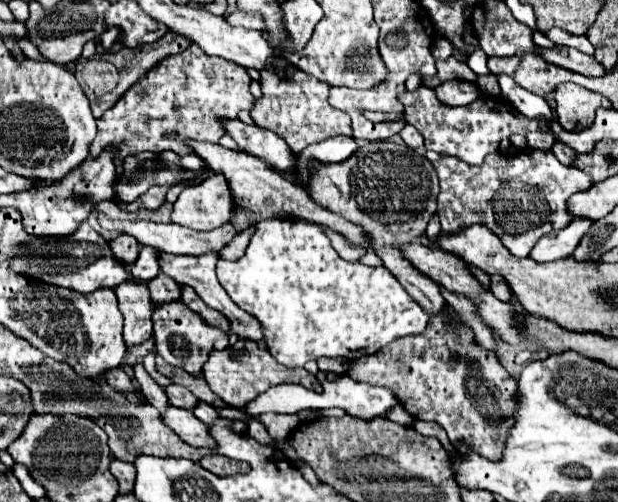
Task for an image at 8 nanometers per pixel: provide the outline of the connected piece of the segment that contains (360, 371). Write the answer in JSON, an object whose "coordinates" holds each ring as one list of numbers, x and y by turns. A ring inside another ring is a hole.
{"coordinates":[[445,304,445,314,433,316,427,324,427,328,421,334,415,336,403,336,395,342,381,348,377,354,363,356,355,362,351,362,349,372,353,380,367,382,373,386,387,386,391,388,399,404,417,420,433,420,447,432,451,444,455,446,467,446,471,444,473,450,477,450,481,456,489,460,499,460,505,438,509,434,509,428,513,426,513,410,515,410,515,390,517,380,499,364,495,352,487,352,477,340,473,330,465,324,465,320,453,310,453,306]]}

